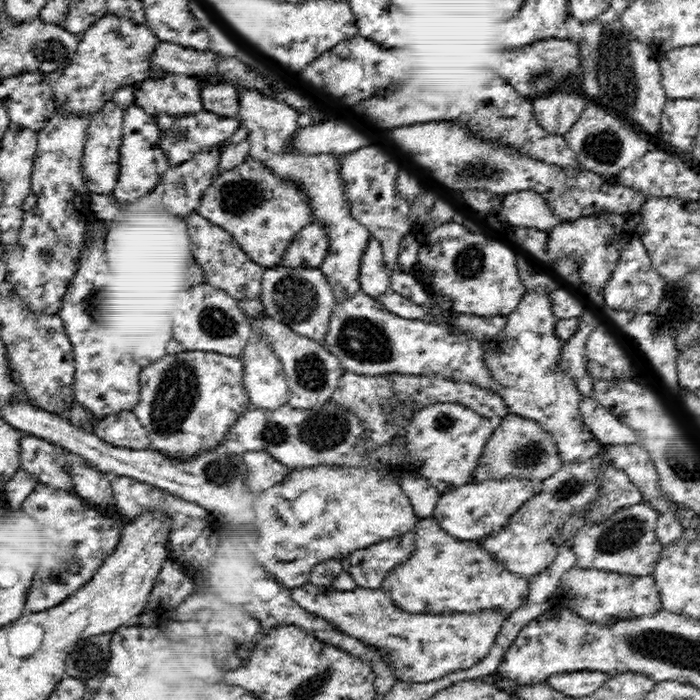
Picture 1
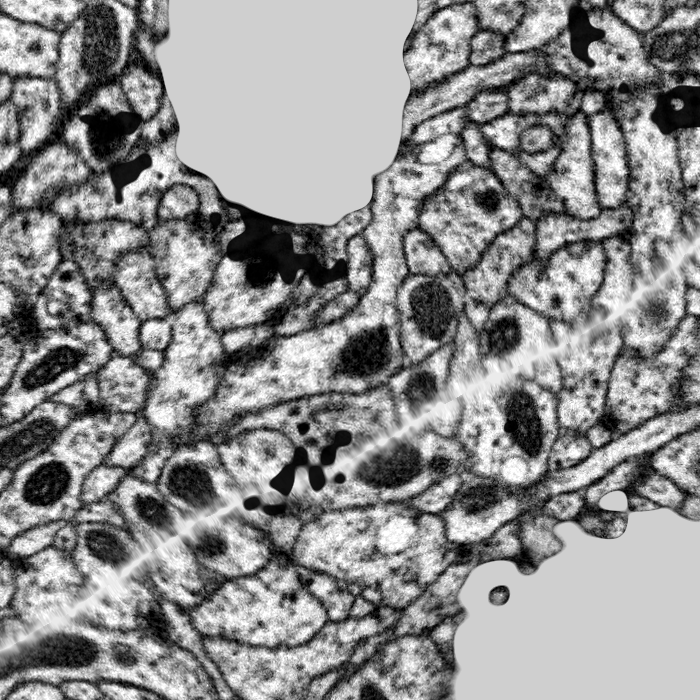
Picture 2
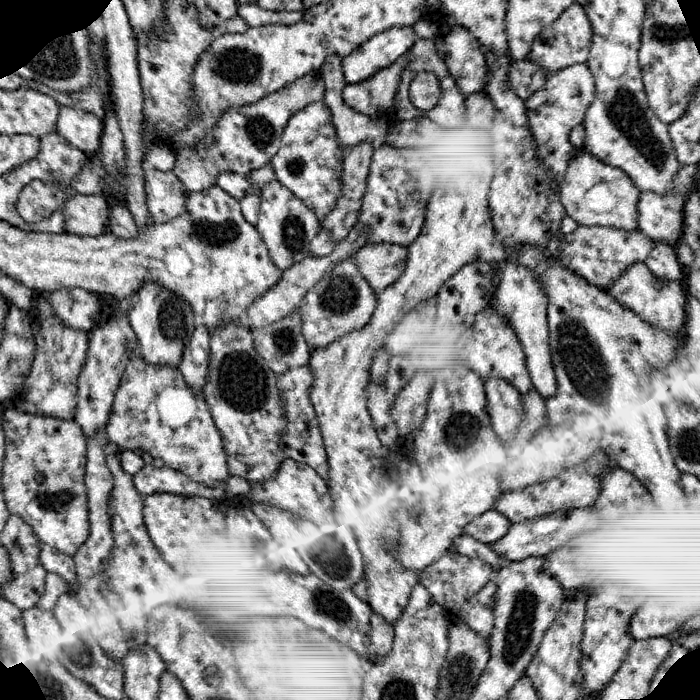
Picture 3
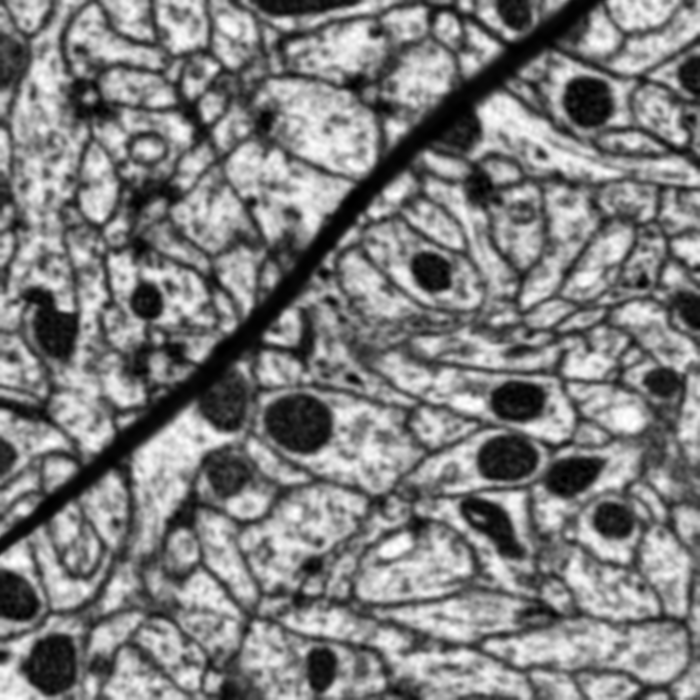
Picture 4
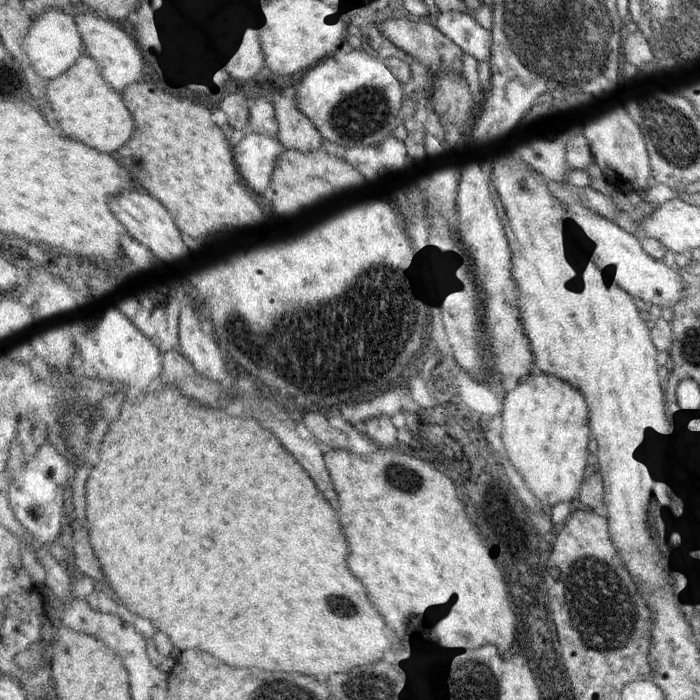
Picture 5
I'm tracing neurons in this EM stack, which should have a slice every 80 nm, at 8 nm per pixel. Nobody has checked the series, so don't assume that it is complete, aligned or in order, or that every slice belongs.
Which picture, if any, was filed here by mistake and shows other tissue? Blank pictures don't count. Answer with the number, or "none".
5

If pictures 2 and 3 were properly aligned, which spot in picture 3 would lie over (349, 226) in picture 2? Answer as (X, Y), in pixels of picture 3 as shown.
(443, 317)

